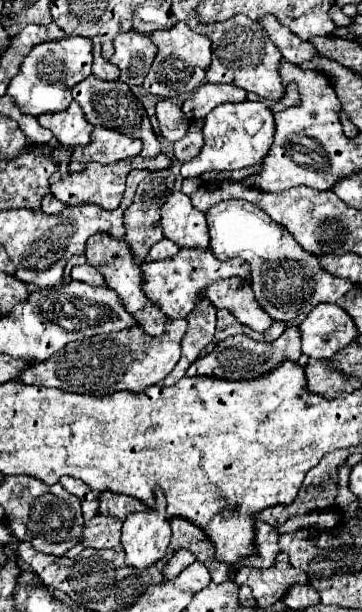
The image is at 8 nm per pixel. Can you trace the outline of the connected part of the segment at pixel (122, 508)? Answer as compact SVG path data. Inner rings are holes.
M104 490L100 496L100 514L110 514L118 516L120 520L126 518L126 514L136 512L136 510L146 510L146 504L138 502L138 498L130 498L124 494L110 494L110 490Z

